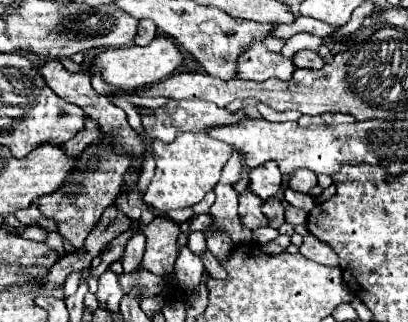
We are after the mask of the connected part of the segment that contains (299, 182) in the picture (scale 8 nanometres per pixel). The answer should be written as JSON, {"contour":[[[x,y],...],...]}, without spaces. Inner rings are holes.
{"contour":[[[299,169],[289,179],[289,187],[301,193],[309,193],[315,185],[317,185],[317,175],[311,173],[309,169]]]}

